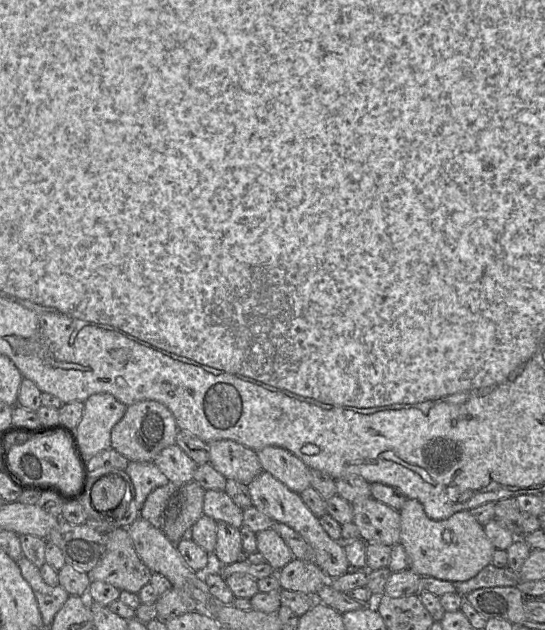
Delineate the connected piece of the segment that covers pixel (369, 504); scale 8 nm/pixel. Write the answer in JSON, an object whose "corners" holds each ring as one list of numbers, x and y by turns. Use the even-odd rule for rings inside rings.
{"corners":[[372,498,354,501,353,523,366,543,387,546,400,544,400,514,398,510]]}

